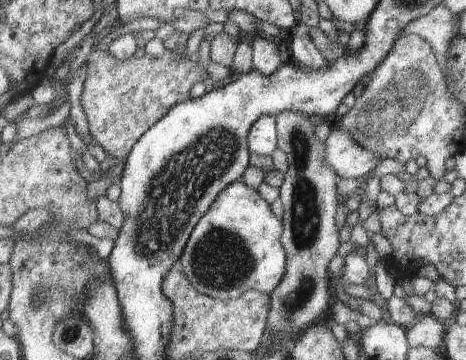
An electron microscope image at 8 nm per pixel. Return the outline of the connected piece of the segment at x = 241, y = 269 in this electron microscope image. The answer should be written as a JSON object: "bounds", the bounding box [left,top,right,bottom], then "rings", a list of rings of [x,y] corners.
{"bounds":[180,181,287,301],"rings":[[[237,181],[218,196],[212,208],[196,224],[180,262],[197,292],[209,297],[227,301],[240,298],[246,291],[254,289],[270,295],[287,271],[287,249],[282,241],[284,230],[283,220],[274,215],[268,202],[260,196],[260,192],[250,188],[243,181]]]}

